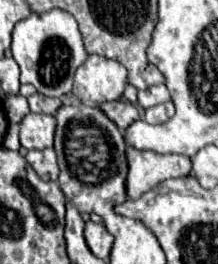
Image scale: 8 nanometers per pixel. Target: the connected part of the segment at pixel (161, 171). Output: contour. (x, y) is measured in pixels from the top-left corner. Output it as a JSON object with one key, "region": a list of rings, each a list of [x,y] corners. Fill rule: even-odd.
{"region":[[[128,147],[128,165],[130,171],[126,189],[130,199],[138,199],[166,179],[186,177],[192,169],[192,163],[186,155],[160,155],[132,147]]]}

